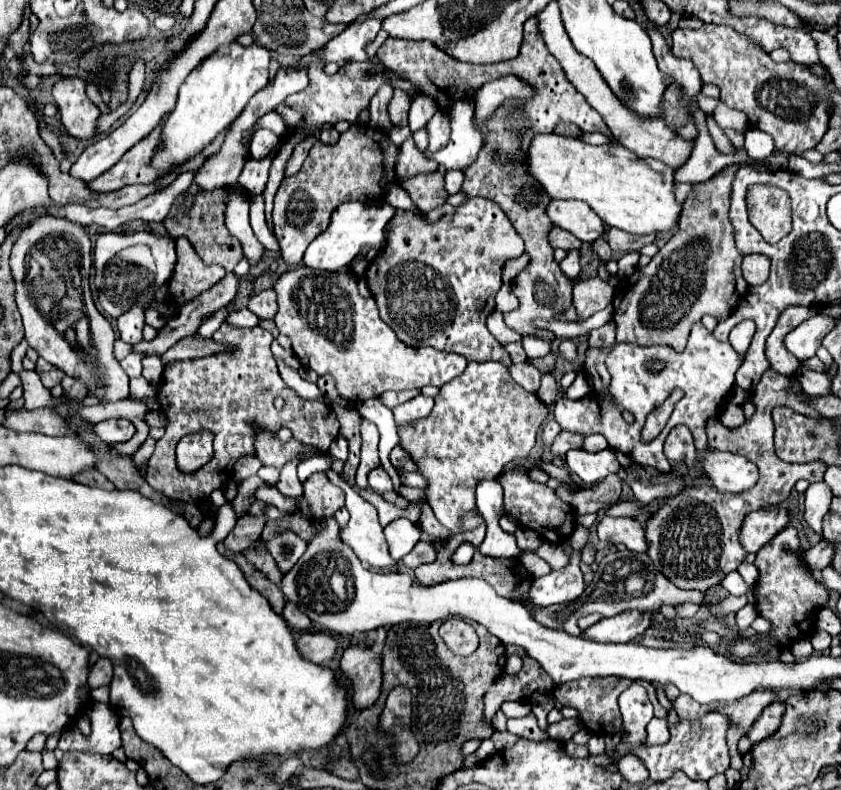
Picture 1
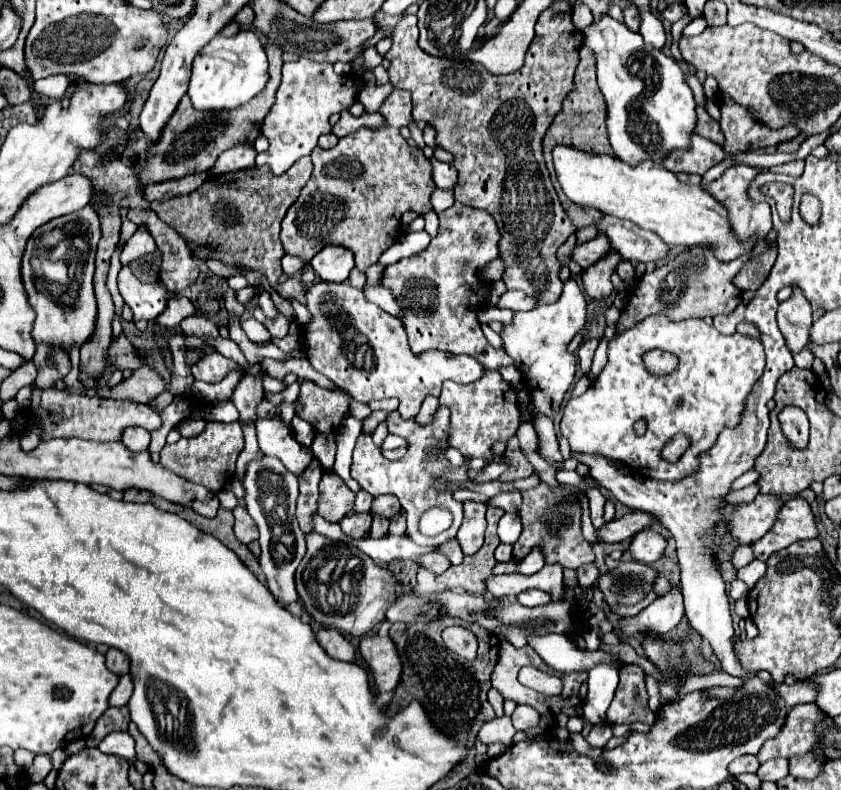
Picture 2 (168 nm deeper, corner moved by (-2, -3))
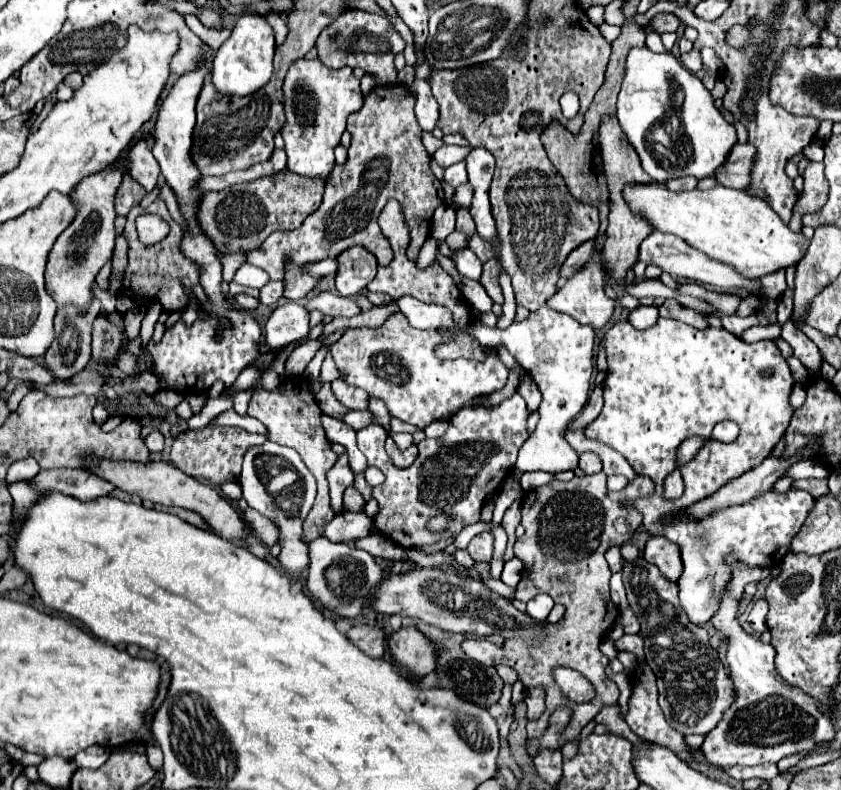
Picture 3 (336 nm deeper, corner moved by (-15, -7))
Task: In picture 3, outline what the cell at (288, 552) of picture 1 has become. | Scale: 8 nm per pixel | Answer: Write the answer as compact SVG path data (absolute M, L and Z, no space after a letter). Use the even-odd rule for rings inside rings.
M266 441L264 445L256 445L252 449L248 449L248 453L244 455L244 465L242 465L242 475L240 475L240 487L244 491L244 499L246 503L256 509L260 515L268 517L270 521L276 523L276 527L280 529L280 555L278 555L278 563L294 575L302 575L308 565L310 565L310 557L308 557L308 543L304 541L304 531L302 531L302 523L306 519L306 515L312 509L312 503L316 499L316 479L312 477L312 473L306 469L304 461L300 459L300 455L290 449L290 447L282 447L274 441ZM274 467L282 469L282 467L292 467L298 471L300 479L282 489L280 493L270 493L268 491L268 479L262 479L262 473L270 473Z

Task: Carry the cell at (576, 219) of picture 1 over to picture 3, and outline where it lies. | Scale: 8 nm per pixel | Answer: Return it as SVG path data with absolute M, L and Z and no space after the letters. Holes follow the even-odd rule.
M652 231L642 243L640 243L640 253L638 259L644 261L646 265L658 265L662 271L674 275L674 277L682 277L682 279L694 279L694 281L702 281L702 283L710 283L718 289L740 289L740 291L748 291L748 293L756 293L758 283L754 279L746 279L740 273L736 273L730 265L724 265L720 261L712 261L708 259L704 253L700 253L698 249L690 247L684 239L676 237L676 235L666 235L666 233L658 233Z

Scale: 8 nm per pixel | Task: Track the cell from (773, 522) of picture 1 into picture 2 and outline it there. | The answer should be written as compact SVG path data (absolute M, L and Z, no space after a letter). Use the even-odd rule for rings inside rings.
M791 497L785 507L779 511L779 517L773 525L773 529L761 537L753 545L755 559L767 561L771 553L777 553L779 549L785 549L787 545L793 545L797 541L815 539L819 535L815 515L803 497Z

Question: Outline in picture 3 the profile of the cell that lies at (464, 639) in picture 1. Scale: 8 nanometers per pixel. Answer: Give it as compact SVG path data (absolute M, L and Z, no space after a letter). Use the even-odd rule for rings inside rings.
M586 475L574 477L572 481L554 481L550 485L528 491L522 497L522 525L526 533L516 541L514 555L520 557L526 565L526 579L516 587L516 599L530 601L538 593L548 593L554 603L562 603L566 607L564 619L552 625L552 633L548 633L548 641L540 641L540 645L520 645L520 641L504 641L502 647L496 647L486 637L470 637L462 643L462 651L486 667L508 665L518 673L518 681L526 689L544 687L546 691L546 711L538 721L528 721L528 739L542 739L548 729L550 715L560 707L570 707L572 717L560 733L564 739L578 739L582 727L596 717L596 713L618 701L618 687L606 675L606 665L610 663L606 655L600 651L600 641L608 635L610 627L616 621L616 607L610 599L608 579L612 575L604 553L610 545L624 545L632 533L642 525L642 513L624 505L624 501L636 501L640 497L648 497L654 493L654 481L650 477L638 475L628 487L620 493L610 493L606 487L606 475ZM564 665L582 673L596 691L596 697L588 703L572 703L568 701L558 685L552 679L552 667Z

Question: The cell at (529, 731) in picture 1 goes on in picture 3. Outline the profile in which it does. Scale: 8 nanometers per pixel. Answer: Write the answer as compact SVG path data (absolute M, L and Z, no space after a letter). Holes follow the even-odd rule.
M530 689L526 695L526 705L528 705L528 721L536 721L544 713L544 691Z

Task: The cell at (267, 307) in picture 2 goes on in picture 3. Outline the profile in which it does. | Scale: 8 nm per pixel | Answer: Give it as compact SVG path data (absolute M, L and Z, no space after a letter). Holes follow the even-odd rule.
M288 301L286 305L276 307L264 327L264 345L266 347L282 347L296 339L304 339L308 335L308 321L304 307Z

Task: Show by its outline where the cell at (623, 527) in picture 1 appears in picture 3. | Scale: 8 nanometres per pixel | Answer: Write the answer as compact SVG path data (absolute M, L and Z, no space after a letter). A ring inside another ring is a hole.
M654 535L646 543L644 559L656 565L668 581L678 581L682 573L682 559L680 559L680 547L676 543L668 541L666 537Z

